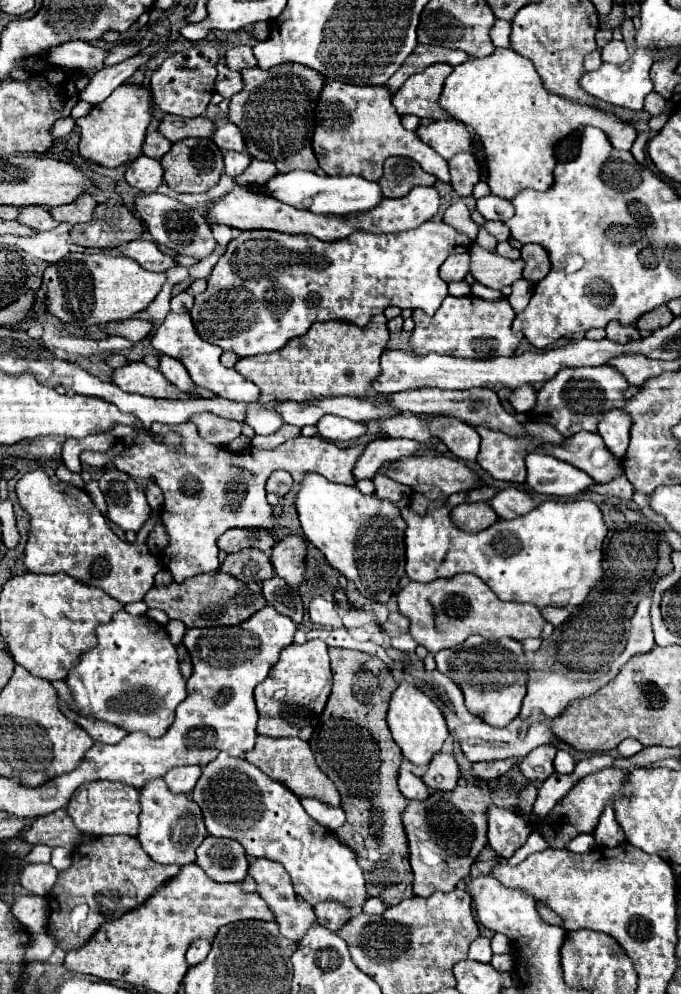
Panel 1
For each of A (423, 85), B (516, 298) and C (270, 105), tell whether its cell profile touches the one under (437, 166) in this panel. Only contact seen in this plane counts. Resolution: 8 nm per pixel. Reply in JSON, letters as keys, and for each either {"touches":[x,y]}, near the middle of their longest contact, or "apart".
{"A":{"touches":[394,106]},"B":"apart","C":{"touches":[314,125]}}

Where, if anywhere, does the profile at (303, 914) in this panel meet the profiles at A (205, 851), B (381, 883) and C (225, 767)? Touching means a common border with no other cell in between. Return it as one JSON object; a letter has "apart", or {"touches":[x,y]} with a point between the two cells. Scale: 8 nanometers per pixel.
{"A":{"touches":[249,865]},"B":"apart","C":{"touches":[288,875]}}

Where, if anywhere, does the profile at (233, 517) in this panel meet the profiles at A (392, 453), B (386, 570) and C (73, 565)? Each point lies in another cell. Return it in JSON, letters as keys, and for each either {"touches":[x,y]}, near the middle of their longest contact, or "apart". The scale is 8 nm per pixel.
{"A":{"touches":[357,462]},"B":{"touches":[324,477]},"C":{"touches":[160,561]}}

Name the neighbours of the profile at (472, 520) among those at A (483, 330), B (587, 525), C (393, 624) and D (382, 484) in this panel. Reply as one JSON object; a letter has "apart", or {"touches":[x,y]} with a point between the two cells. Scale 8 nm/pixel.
{"A":"apart","B":{"touches":[466,530]},"C":"apart","D":"apart"}

